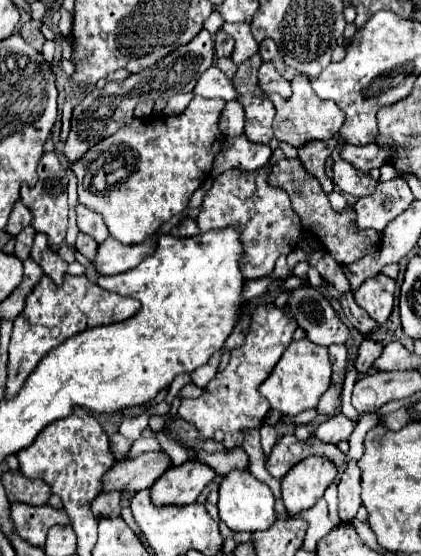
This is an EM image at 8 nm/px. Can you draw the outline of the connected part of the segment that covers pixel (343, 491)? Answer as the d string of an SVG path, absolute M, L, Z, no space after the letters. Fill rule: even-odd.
M354 459L348 461L346 471L338 481L338 515L340 521L352 521L360 509L360 469Z

